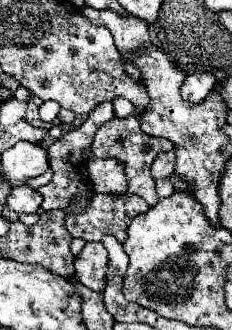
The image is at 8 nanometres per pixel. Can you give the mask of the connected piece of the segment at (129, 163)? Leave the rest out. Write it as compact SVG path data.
M130 115L126 119L110 119L108 123L104 123L94 137L92 143L92 153L98 159L116 159L118 163L124 165L124 173L126 173L126 181L128 181L128 189L122 195L112 195L112 197L124 197L124 195L140 195L144 197L152 207L158 203L158 195L155 190L155 180L150 177L150 165L154 161L154 157L160 151L172 151L174 143L170 143L168 139L160 139L160 137L150 137L144 131L140 131L140 121L136 115Z

